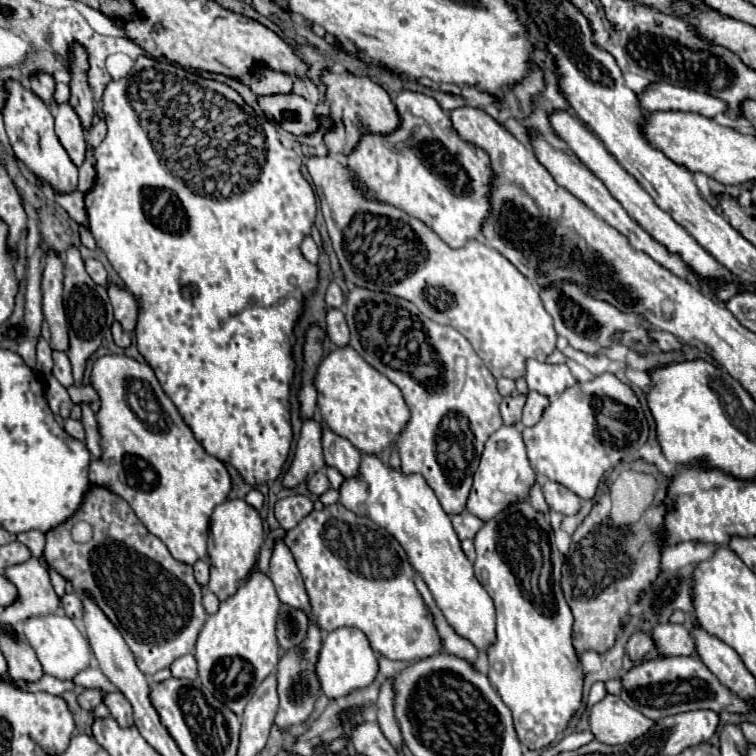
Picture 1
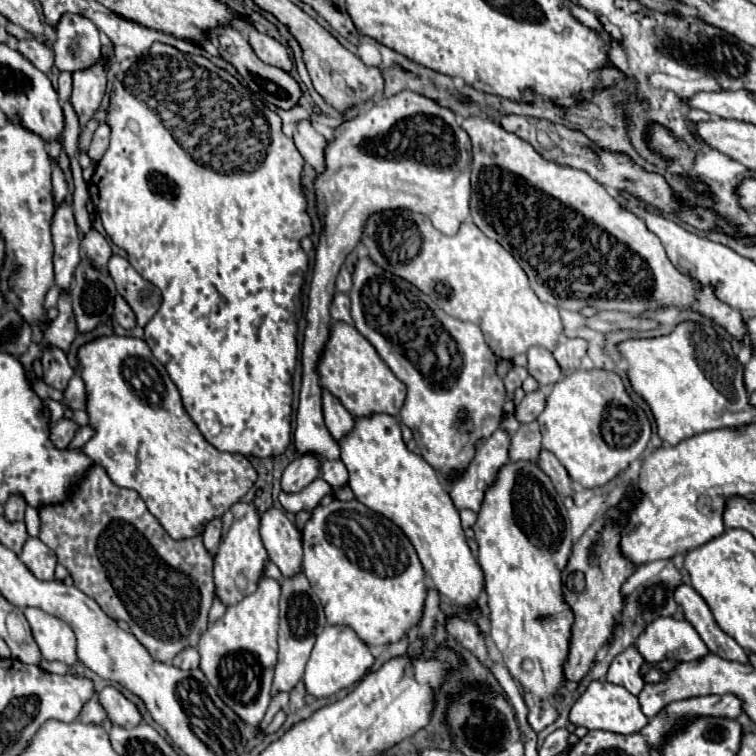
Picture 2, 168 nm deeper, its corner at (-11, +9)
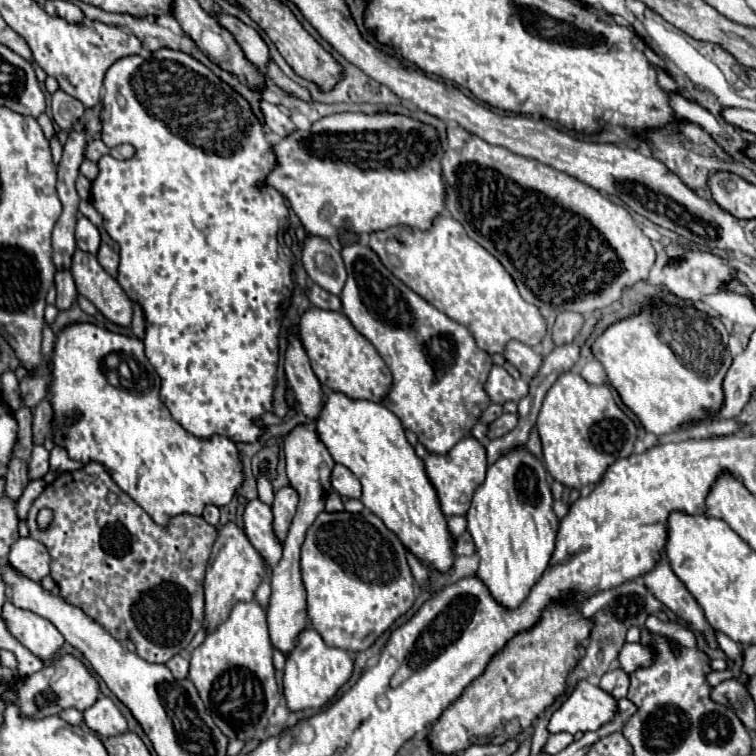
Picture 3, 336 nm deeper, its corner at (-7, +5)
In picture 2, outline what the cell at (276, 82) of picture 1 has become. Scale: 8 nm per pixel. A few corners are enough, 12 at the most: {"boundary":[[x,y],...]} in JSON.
{"boundary":[[249,31],[255,55],[267,65],[287,73],[293,61],[287,49],[273,37]]}

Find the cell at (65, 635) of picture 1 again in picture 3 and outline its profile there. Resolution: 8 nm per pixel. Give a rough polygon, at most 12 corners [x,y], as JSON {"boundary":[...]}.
{"boundary":[[15,607],[1,617],[9,633],[39,659],[51,661],[65,643],[49,619]]}

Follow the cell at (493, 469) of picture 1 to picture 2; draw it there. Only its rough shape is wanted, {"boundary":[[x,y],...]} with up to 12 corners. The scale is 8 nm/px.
{"boundary":[[495,431],[449,487],[457,509],[481,509],[509,463],[511,435]]}

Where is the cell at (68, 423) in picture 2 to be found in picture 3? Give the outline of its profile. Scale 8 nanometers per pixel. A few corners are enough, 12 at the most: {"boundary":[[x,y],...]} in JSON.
{"boundary":[[33,447],[29,479],[41,479],[49,471],[49,451]]}

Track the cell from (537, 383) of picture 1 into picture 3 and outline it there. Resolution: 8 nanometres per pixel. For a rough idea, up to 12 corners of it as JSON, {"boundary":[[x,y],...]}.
{"boundary":[[519,341],[503,349],[505,361],[523,377],[539,371],[537,353]]}

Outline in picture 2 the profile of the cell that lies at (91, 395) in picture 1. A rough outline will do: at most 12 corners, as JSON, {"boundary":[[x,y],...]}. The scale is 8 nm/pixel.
{"boundary":[[79,375],[65,389],[65,403],[71,409],[85,409],[87,389]]}

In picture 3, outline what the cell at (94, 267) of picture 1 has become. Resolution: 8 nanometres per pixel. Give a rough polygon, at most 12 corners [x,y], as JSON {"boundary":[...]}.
{"boundary":[[85,215],[77,217],[79,249],[97,255],[99,231]]}

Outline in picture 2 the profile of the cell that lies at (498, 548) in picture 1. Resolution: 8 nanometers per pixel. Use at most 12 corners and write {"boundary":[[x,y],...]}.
{"boundary":[[507,463],[473,531],[529,725],[559,717],[573,611],[563,497]]}

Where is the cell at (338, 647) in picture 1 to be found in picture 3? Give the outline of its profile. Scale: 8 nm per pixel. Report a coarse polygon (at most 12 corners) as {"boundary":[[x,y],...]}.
{"boundary":[[303,629],[283,669],[289,711],[321,709],[353,673],[345,649]]}

